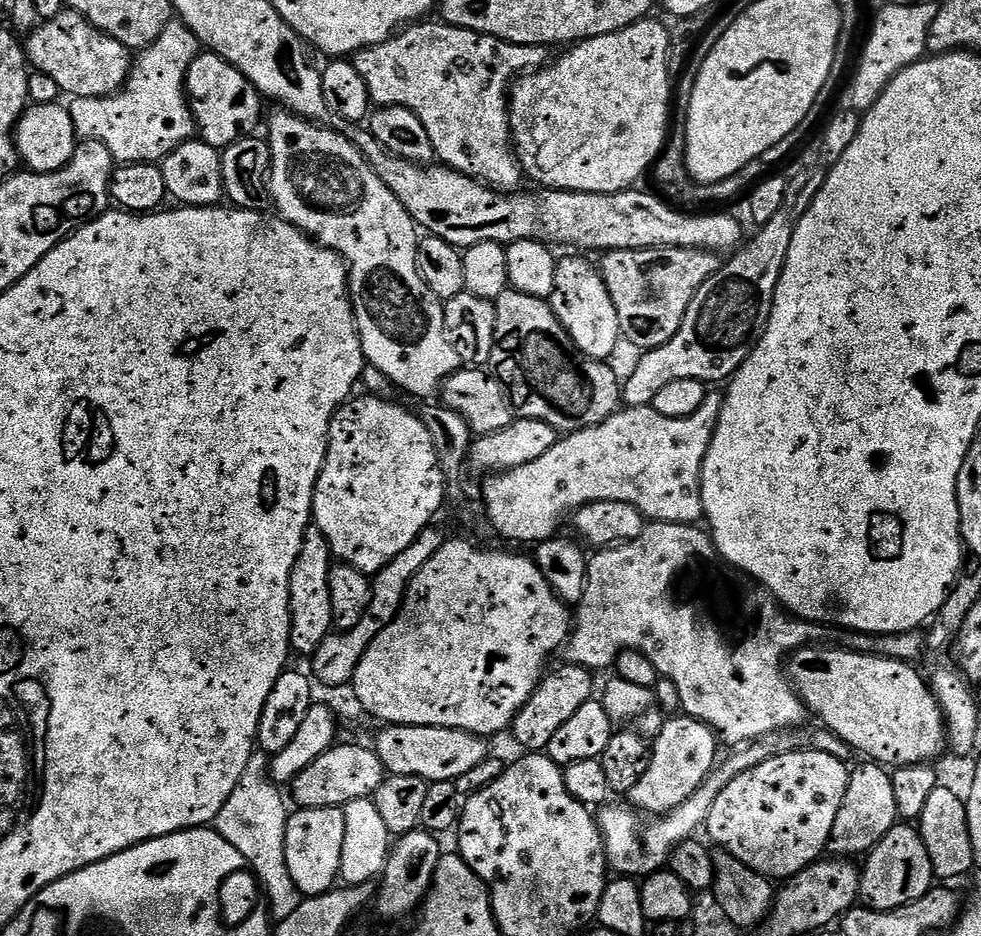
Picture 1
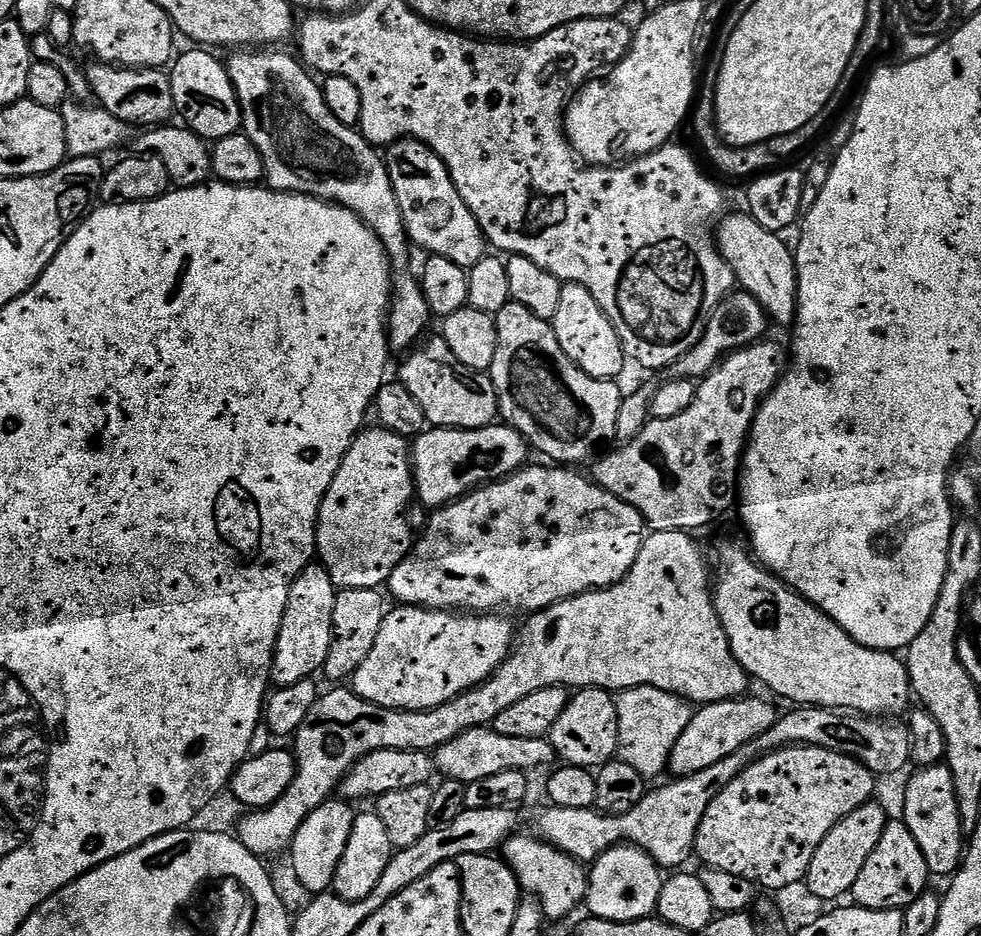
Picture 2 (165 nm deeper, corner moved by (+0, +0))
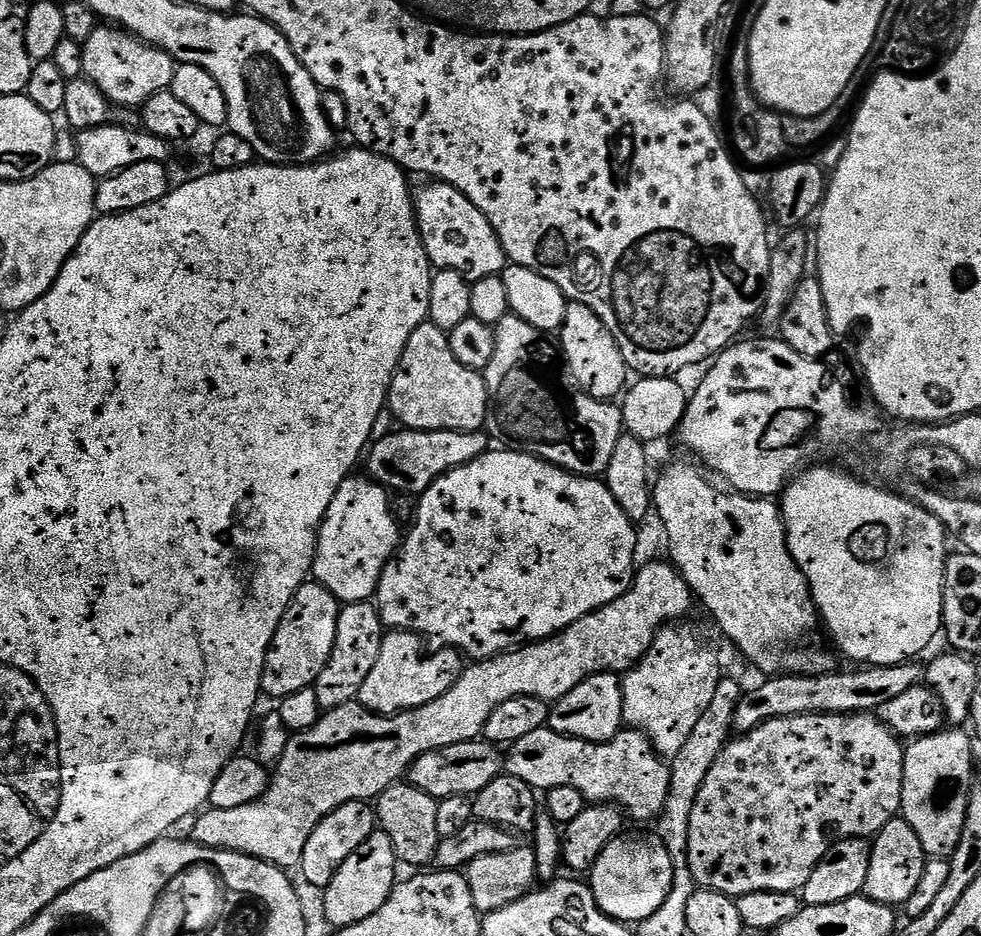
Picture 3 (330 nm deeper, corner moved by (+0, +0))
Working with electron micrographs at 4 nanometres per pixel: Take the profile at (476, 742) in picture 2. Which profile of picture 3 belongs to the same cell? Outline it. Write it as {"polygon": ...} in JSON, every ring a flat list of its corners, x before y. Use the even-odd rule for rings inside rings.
{"polygon":[[545,726,534,730,534,734,526,734,526,738,518,738,518,742,511,745,507,752,502,764,503,771,514,778,522,778,522,782,526,782,531,788,547,790,558,786,568,786,581,792,585,801,592,804,615,805,617,809,627,813,631,819,633,816,636,820,655,821,666,806,667,795,670,794,669,765,640,731,621,730,614,739,607,740,605,744,595,744,563,736]]}

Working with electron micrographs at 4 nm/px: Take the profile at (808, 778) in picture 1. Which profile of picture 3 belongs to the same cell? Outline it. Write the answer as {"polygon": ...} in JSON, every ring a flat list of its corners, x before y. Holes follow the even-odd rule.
{"polygon":[[866,712,851,714,806,714,805,716,779,716,770,722,762,722,754,730,737,735,725,743,717,756,717,760,710,767,702,782,701,789,694,801,694,808,690,813,689,824,689,866,690,874,700,888,708,888,711,892,720,892,724,896,745,896,755,892,774,890,775,892,799,893,806,886,814,866,824,855,832,849,839,840,849,840,851,836,861,838,875,837,876,833,886,826,900,812,902,802,902,778,904,777,905,745,901,737,892,729,887,728,880,721,879,715]]}

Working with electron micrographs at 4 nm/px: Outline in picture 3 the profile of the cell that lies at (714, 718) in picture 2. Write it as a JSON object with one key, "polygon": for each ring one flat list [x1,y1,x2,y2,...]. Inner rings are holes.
{"polygon":[[916,662,891,664,890,666,864,666,861,672,823,672,820,676,801,676,799,674,780,674,768,678,763,687,743,694,734,710,732,727,743,734,754,730,762,722,770,722,779,716,805,716,806,714,851,714,854,712,875,713,886,702,894,702,906,694,906,690,917,687,922,680,921,665]]}

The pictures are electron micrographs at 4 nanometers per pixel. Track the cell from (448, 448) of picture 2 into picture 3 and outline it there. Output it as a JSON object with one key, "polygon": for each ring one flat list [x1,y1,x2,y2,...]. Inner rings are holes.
{"polygon":[[393,430,382,442,372,444,366,456,367,475,385,489,409,492,419,497,439,476,478,458,489,451,490,440,483,431,478,432,414,432],[485,436,485,437,484,437],[372,452,372,453,371,453],[393,488,393,489,392,489]]}

